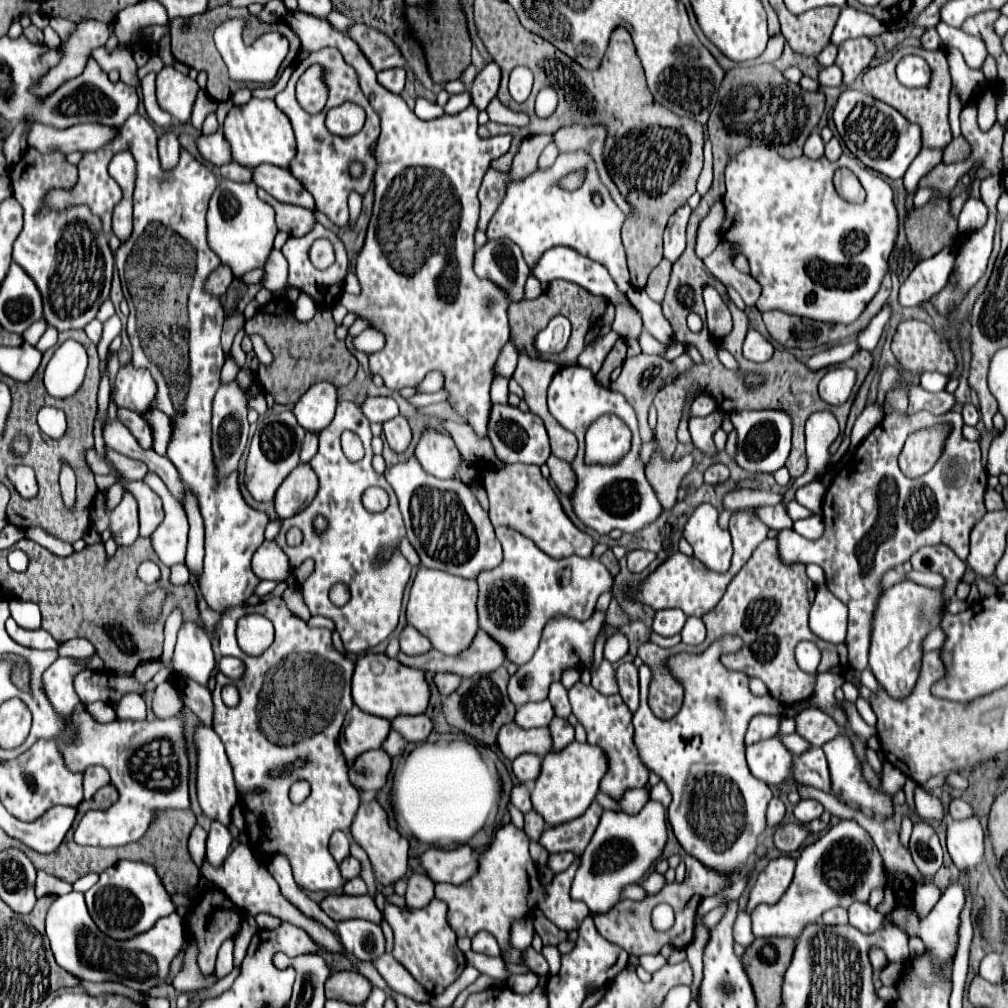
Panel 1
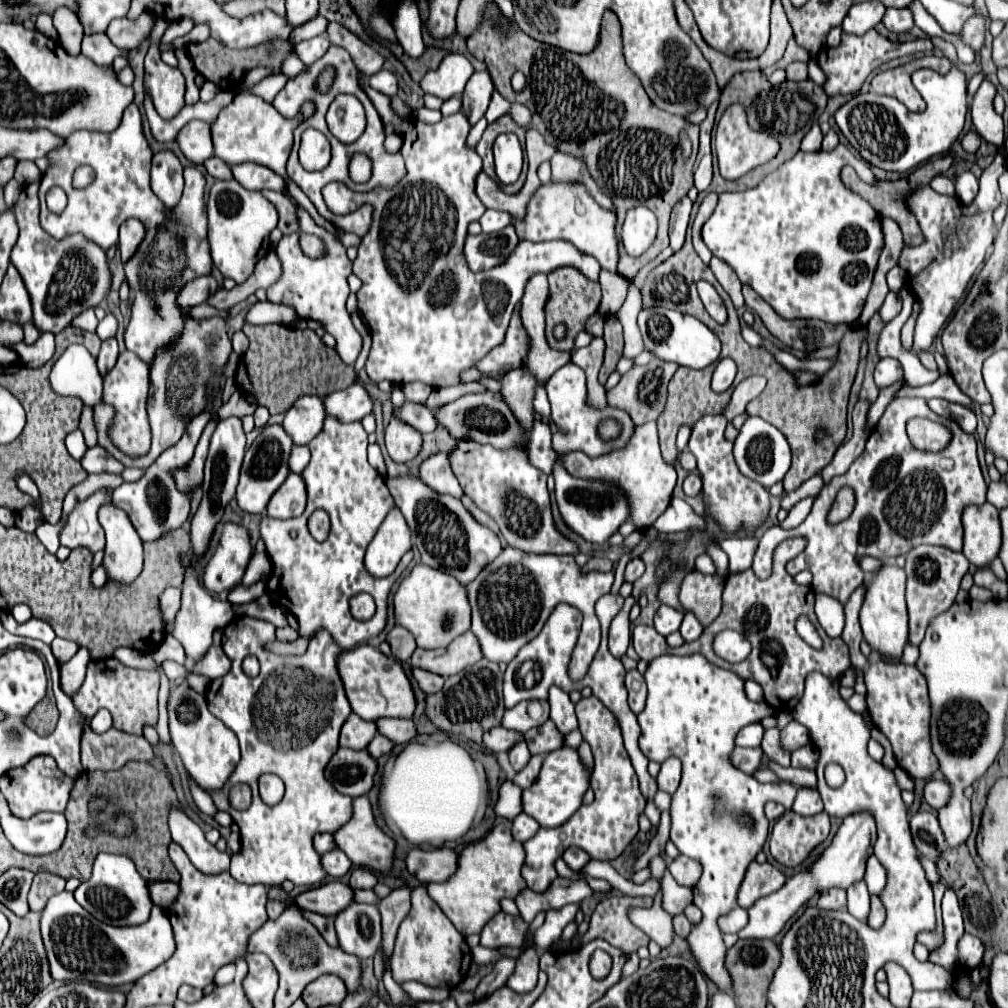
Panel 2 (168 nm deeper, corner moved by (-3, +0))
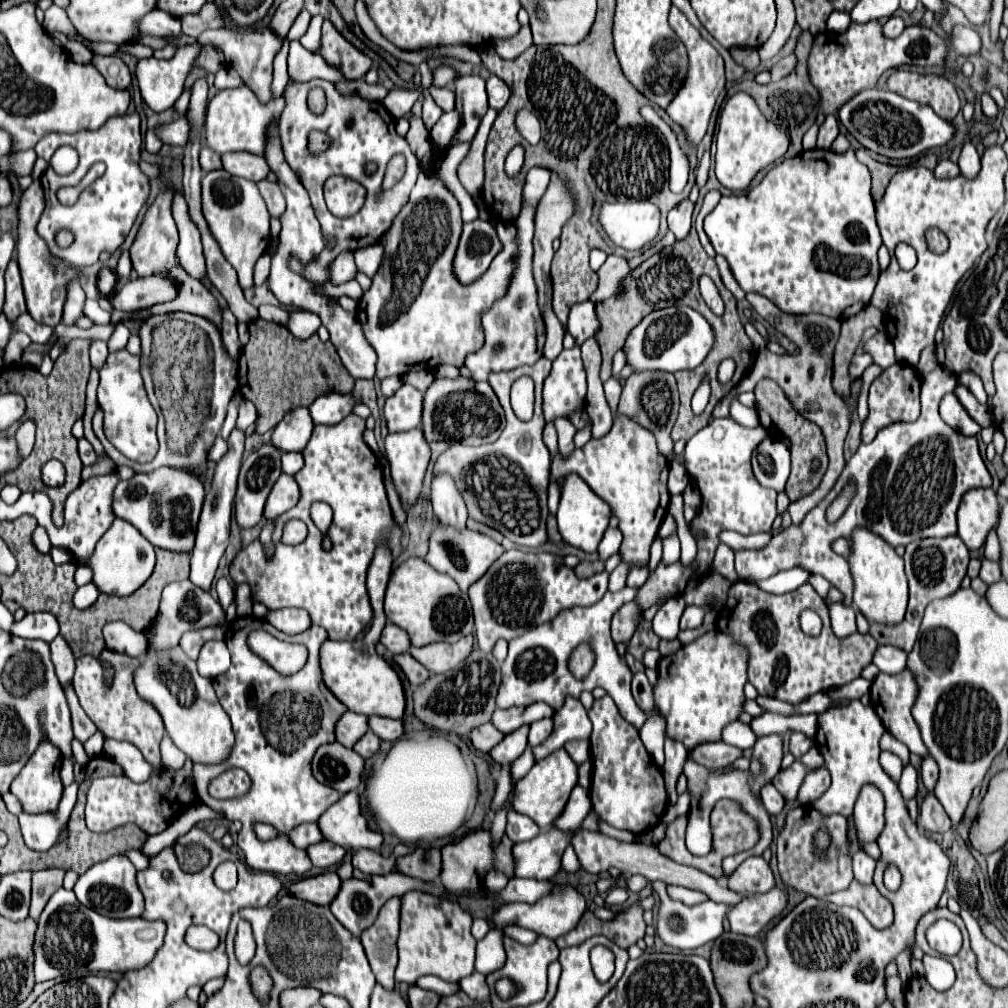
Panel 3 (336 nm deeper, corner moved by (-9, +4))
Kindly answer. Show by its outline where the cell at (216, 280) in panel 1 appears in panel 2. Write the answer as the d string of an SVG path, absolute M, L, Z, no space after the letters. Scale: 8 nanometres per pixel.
M200 276L200 278L194 278L190 282L186 282L186 288L182 288L178 292L178 306L196 306L196 304L202 304L206 302L214 292L216 292L218 284L212 276Z

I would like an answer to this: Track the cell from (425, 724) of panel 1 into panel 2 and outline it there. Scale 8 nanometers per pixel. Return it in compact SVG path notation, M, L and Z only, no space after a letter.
M380 718L376 722L378 734L386 736L394 744L408 744L416 736L416 728L412 720L400 720L400 718Z

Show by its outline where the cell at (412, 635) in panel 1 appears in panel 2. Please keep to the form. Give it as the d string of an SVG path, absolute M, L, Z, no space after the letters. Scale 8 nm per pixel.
M394 626L390 632L388 632L388 644L392 648L392 654L400 660L400 662L406 662L412 652L416 650L416 642L414 642L414 636L402 628L402 626Z

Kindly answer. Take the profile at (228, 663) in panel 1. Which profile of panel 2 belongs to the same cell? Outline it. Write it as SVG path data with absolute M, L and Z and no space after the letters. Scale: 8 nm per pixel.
M210 646L210 652L206 652L206 656L202 656L202 660L192 662L192 666L188 670L192 674L200 674L210 680L216 680L216 678L222 678L230 670L230 660L224 656L220 646Z

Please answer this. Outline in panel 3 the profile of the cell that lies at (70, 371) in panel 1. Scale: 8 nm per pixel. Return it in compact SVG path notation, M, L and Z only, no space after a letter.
M94 340L92 346L90 346L90 362L92 362L92 368L100 370L106 364L106 358L108 358L108 344L102 342L102 340Z

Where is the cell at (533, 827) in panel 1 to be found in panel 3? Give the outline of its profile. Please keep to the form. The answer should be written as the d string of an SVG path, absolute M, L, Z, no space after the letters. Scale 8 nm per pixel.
M510 810L508 812L508 824L506 824L506 836L518 844L518 842L526 842L526 840L532 840L534 836L538 836L540 828L536 822L532 822L528 816L516 812L516 810Z

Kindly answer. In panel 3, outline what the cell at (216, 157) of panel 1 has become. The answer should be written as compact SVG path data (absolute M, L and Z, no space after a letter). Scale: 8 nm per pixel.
M180 118L172 124L162 124L156 132L158 132L158 136L162 138L164 144L176 144L176 146L184 148L190 142L192 124L186 118Z

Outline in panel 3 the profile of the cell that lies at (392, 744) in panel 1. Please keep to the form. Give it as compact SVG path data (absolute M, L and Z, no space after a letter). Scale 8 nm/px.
M366 732L354 746L354 750L364 756L364 758L370 758L374 756L378 750L380 750L380 738L374 734L374 732Z

